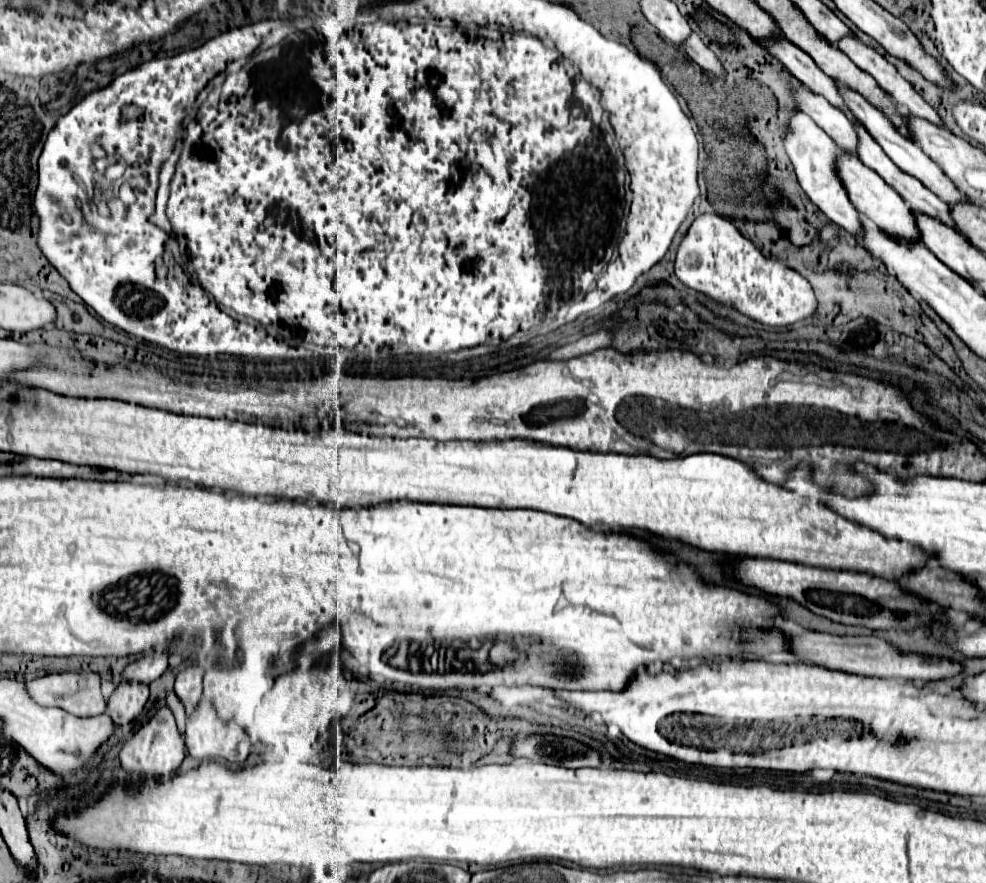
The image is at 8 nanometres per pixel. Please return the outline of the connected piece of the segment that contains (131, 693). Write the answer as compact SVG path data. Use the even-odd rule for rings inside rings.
M120 681L108 699L108 713L114 723L124 725L136 719L148 701L148 685L136 681Z

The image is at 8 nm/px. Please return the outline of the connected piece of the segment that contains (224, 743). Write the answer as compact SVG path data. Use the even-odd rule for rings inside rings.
M202 699L198 707L186 717L186 749L196 759L228 759L230 763L244 761L250 753L250 739L246 731L236 725L234 721L222 721L214 709L214 705L208 699ZM242 751L242 755L240 755Z

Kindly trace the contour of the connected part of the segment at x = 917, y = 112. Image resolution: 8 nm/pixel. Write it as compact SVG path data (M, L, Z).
M846 37L838 43L838 47L862 69L868 71L882 89L886 89L890 93L890 97L900 105L906 107L908 113L912 113L914 117L926 119L934 125L944 127L938 111L928 105L922 95L896 71L896 67L892 63L888 63L880 53L876 53L874 49L870 49L868 45L864 45L860 39L856 37Z

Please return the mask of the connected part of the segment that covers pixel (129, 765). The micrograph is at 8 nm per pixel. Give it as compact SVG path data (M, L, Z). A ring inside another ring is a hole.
M168 707L158 709L120 749L120 761L132 781L144 777L172 777L184 759L184 741Z

